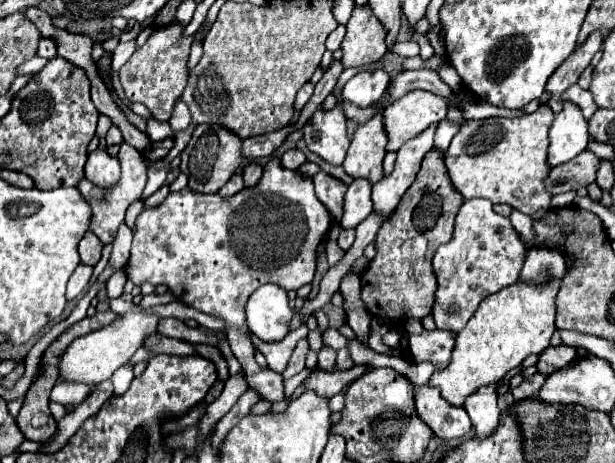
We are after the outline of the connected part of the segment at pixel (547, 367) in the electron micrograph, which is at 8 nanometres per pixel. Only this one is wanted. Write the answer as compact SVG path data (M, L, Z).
M558 345L558 347L548 347L542 351L540 361L538 361L538 371L544 375L552 375L554 371L568 367L572 361L576 361L578 353L574 347L568 345Z

